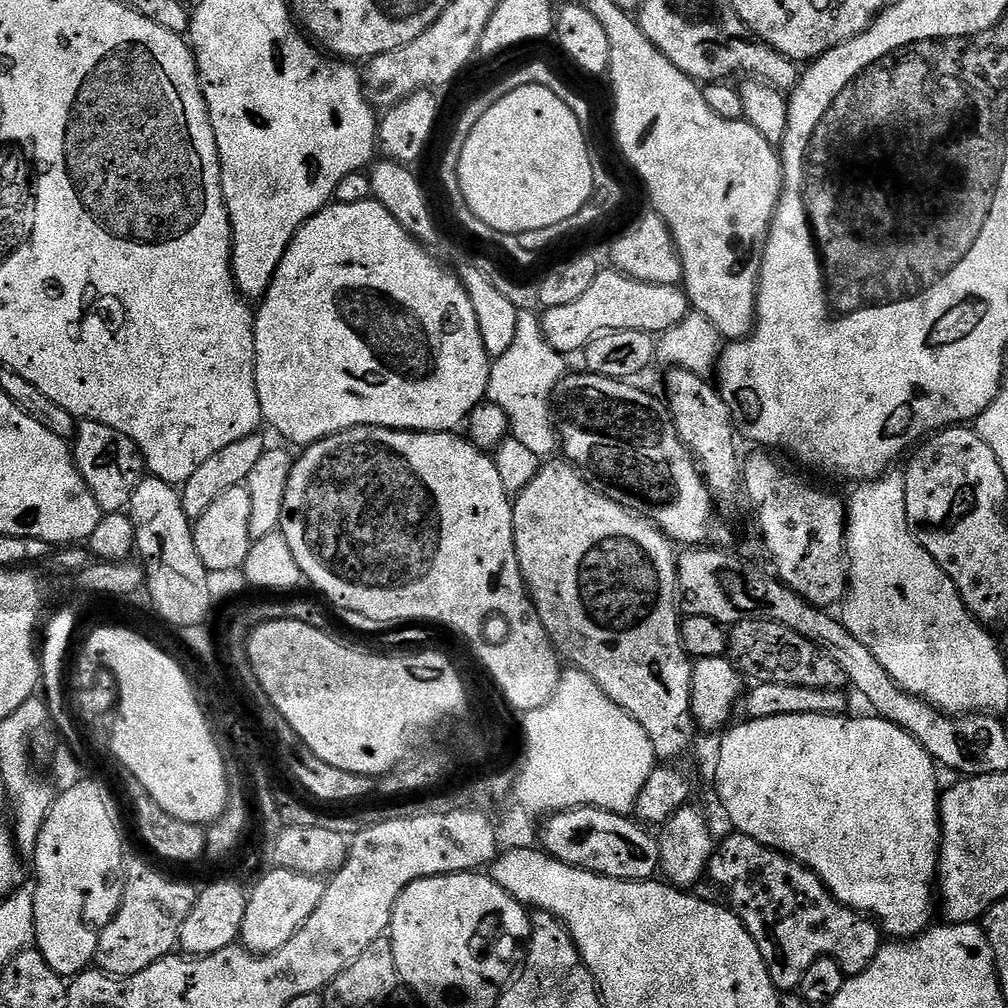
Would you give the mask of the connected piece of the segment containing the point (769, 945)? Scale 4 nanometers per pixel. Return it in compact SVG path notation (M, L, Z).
M733 831L731 835L721 844L719 841L718 847L708 860L706 876L709 881L716 880L717 886L728 895L727 903L746 926L750 938L754 938L758 950L762 950L766 970L777 989L799 989L802 974L806 974L812 963L824 956L838 962L845 977L862 974L862 970L866 970L870 962L874 962L882 943L881 927L875 919L836 900L819 877L798 861L777 852L775 848L759 844L754 838L743 836L738 831Z

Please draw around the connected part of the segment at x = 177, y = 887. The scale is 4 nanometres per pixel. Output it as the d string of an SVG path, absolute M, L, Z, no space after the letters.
M129 859L124 877L124 897L115 918L100 931L95 967L105 976L123 978L154 966L154 962L158 962L164 956L173 955L180 942L182 922L186 922L190 910L196 904L197 895L195 887L192 889L190 885L183 884L180 880L167 880L162 873L155 872L150 865L143 864L140 860Z

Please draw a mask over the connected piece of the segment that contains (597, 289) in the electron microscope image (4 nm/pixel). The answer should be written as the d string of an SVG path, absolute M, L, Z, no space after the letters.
M602 270L594 278L590 290L566 306L543 309L540 329L546 342L561 354L583 353L584 347L601 332L614 330L638 330L659 334L678 326L682 318L690 314L688 295L683 287L675 284L647 284L615 270Z

